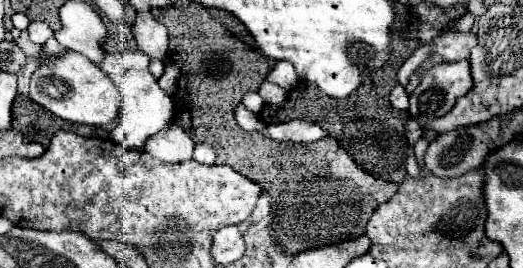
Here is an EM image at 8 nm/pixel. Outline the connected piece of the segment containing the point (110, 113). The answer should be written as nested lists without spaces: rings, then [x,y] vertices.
[[[64,53],[40,65],[30,81],[30,99],[60,119],[84,125],[108,125],[118,117],[120,93],[112,79],[80,53]]]

